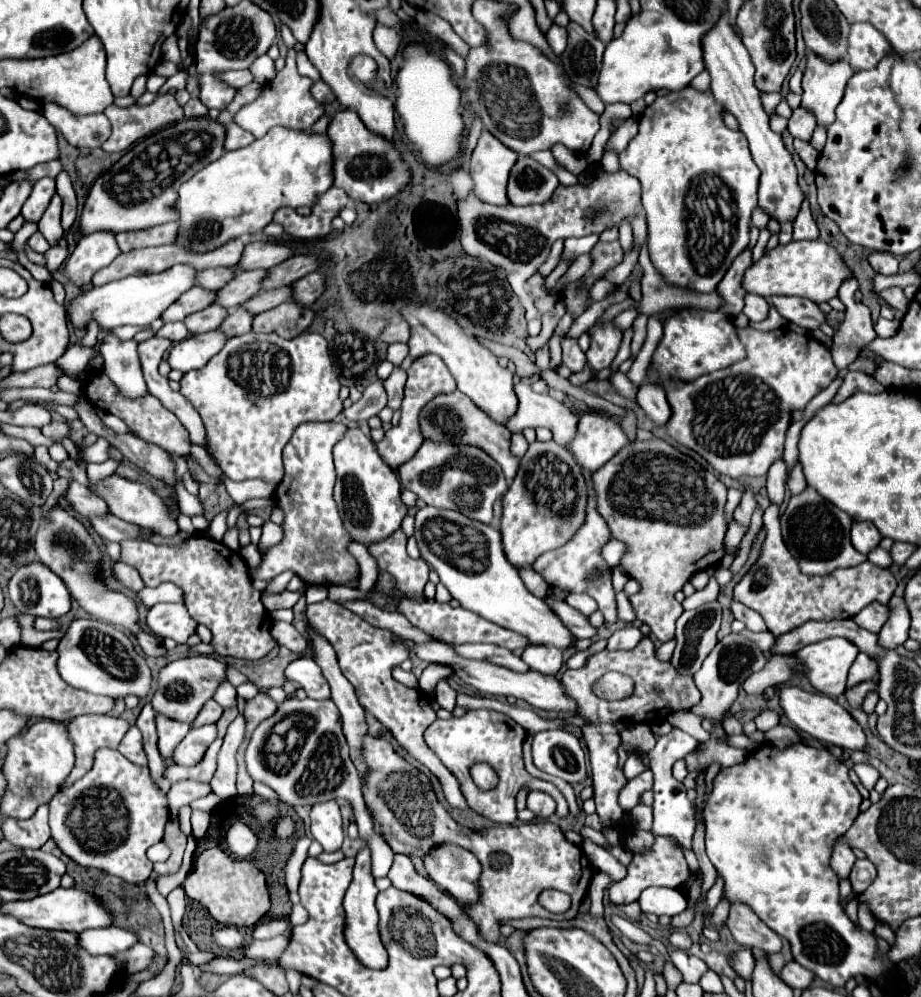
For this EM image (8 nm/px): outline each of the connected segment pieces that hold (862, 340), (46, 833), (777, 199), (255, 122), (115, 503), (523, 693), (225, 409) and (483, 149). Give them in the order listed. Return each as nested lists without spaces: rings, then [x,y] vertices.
[[[845,279],[837,295],[845,305],[845,321],[833,335],[833,361],[837,369],[847,369],[859,355],[857,347],[863,347],[877,337],[873,331],[869,307],[855,301],[857,287],[857,279]]]
[[[41,805],[29,819],[5,819],[1,829],[11,845],[19,849],[39,849],[51,837],[47,817],[49,805]]]
[[[723,11],[721,19],[715,23],[715,27],[709,33],[705,33],[705,37],[703,37],[703,61],[705,61],[705,69],[711,75],[711,93],[713,93],[713,97],[729,113],[735,115],[741,133],[749,141],[749,149],[751,149],[753,161],[761,169],[759,205],[771,217],[779,219],[779,223],[795,219],[795,215],[797,215],[797,211],[801,207],[801,201],[803,201],[803,193],[801,193],[801,189],[797,185],[797,169],[795,169],[791,153],[783,145],[781,135],[777,135],[777,133],[773,133],[769,129],[769,115],[765,113],[763,105],[761,105],[759,91],[753,85],[755,67],[753,67],[753,63],[749,59],[749,53],[747,53],[745,45],[741,43],[741,39],[731,29],[727,11]]]
[[[291,49],[289,55],[287,55],[287,65],[283,67],[283,71],[271,83],[269,93],[265,93],[265,89],[263,89],[263,93],[255,101],[243,105],[235,113],[235,119],[233,121],[239,127],[245,127],[249,133],[253,133],[257,139],[261,139],[275,125],[289,127],[289,129],[295,129],[295,131],[309,131],[311,125],[325,113],[323,105],[317,103],[311,97],[311,93],[309,93],[309,87],[311,85],[313,85],[313,81],[309,77],[301,77],[297,73],[297,67],[295,67],[295,51]]]
[[[117,473],[105,477],[105,479],[99,479],[95,483],[89,483],[89,489],[93,493],[97,493],[101,499],[105,499],[109,511],[113,515],[117,515],[119,519],[123,521],[129,521],[129,523],[135,523],[135,525],[141,525],[141,527],[147,527],[147,529],[153,529],[155,533],[163,535],[163,537],[169,537],[169,535],[175,535],[179,529],[177,529],[177,523],[175,519],[169,515],[169,507],[163,503],[163,499],[157,497],[157,493],[147,487],[145,483],[139,483],[139,481],[131,481],[131,479],[125,479]]]
[[[407,643],[409,649],[413,649],[417,653],[419,659],[423,659],[425,663],[441,663],[441,665],[449,665],[455,669],[455,675],[465,681],[467,685],[471,685],[473,689],[477,689],[479,693],[489,693],[489,695],[513,695],[517,699],[527,701],[531,707],[537,709],[545,709],[545,711],[559,711],[559,713],[577,713],[579,705],[573,697],[567,695],[561,679],[557,675],[541,675],[537,671],[527,671],[527,673],[517,673],[517,671],[509,671],[505,667],[493,665],[489,661],[471,661],[471,659],[461,659],[453,653],[453,649],[449,645],[441,645],[441,643],[431,643],[431,645],[423,645],[423,647],[415,647],[411,643]]]
[[[245,333],[245,335],[239,335],[239,337],[233,337],[225,343],[225,347],[213,355],[213,359],[203,367],[203,369],[197,369],[197,371],[189,371],[183,375],[181,379],[181,395],[185,395],[193,407],[197,409],[197,413],[201,415],[203,419],[203,427],[205,427],[205,439],[207,439],[207,449],[211,451],[213,459],[219,463],[219,467],[223,469],[223,473],[233,479],[233,481],[245,481],[245,479],[263,479],[267,483],[279,483],[283,479],[283,463],[281,463],[281,453],[283,453],[283,447],[287,445],[287,441],[291,439],[293,431],[297,425],[301,423],[307,423],[307,421],[333,421],[341,409],[343,409],[343,403],[339,399],[339,379],[333,371],[333,365],[331,365],[331,357],[329,357],[329,347],[327,347],[327,341],[319,335],[319,333],[301,333],[299,337],[295,339],[283,339],[275,333]]]
[[[483,131],[477,147],[471,155],[471,179],[477,199],[491,205],[509,205],[505,181],[511,167],[517,161],[517,153],[501,145],[489,131]]]

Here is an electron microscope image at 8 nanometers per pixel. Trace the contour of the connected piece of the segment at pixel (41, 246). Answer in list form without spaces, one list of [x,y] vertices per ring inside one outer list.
[[[39,231],[29,237],[27,245],[29,245],[33,251],[37,251],[37,253],[45,253],[45,251],[49,249],[49,243],[45,243],[45,239],[43,239],[43,235],[41,235]]]

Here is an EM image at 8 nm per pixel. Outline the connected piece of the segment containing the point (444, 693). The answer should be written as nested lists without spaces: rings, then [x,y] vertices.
[[[439,681],[435,689],[435,701],[439,703],[439,707],[451,713],[455,709],[455,691],[449,685],[445,685],[445,681]]]

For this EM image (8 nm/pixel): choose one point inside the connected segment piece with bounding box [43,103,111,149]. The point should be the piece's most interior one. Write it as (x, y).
(90, 131)

